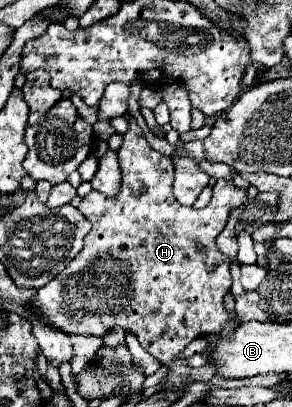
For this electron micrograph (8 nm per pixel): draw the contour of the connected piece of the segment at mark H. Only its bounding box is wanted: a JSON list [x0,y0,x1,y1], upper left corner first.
[34,116,248,388]

